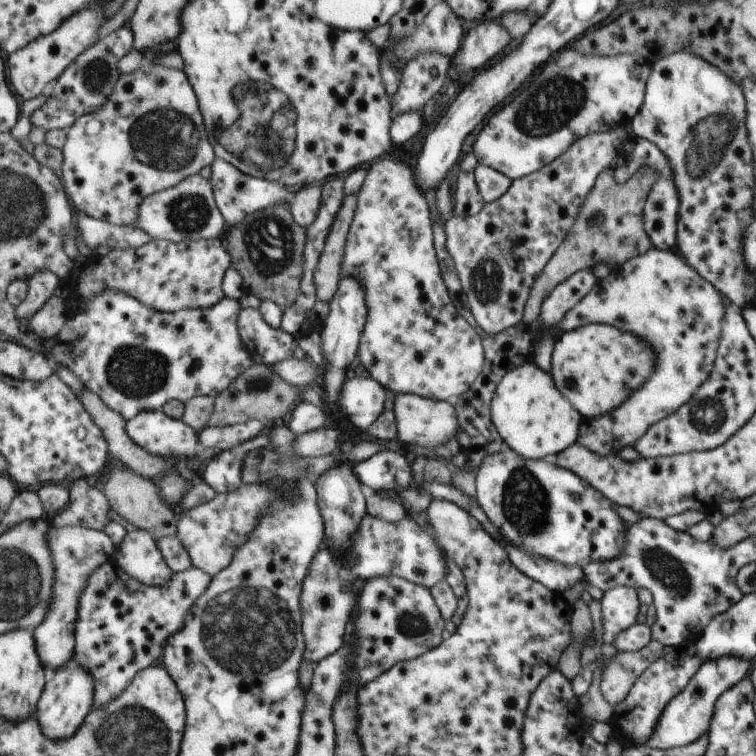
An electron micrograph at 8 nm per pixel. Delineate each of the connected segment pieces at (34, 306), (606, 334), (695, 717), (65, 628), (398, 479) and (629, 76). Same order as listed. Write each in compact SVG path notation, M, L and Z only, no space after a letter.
M44 270L41 274L30 278L30 291L26 301L18 306L19 319L33 319L44 309L44 306L54 297L61 279L53 272Z
M591 323L557 336L553 351L554 380L582 418L601 417L621 406L652 373L654 352L647 343L617 327Z
M723 657L716 661L707 661L702 670L698 670L698 678L694 678L694 682L690 682L690 686L686 686L686 690L682 690L682 694L674 698L674 706L666 710L666 718L662 718L662 730L658 730L658 738L650 742L650 747L659 750L672 749L688 746L699 740L709 731L717 702L722 694L726 694L728 690L749 677L750 670L752 662L742 661L739 657Z
M53 523L47 532L47 542L55 563L55 586L49 614L34 634L39 643L41 658L51 674L74 658L77 652L77 623L81 614L79 607L82 596L95 571L106 565L112 556L117 555L118 547L105 531L76 526L58 527Z
M381 450L353 466L353 474L366 491L400 492L410 487L410 458L392 450Z
M572 48L560 50L527 83L526 88L516 94L512 102L508 102L503 109L500 108L488 118L487 126L482 128L474 144L473 154L479 163L514 181L550 165L550 162L561 157L575 141L589 133L604 132L617 127L629 129L633 117L644 105L645 83L649 79L651 62L630 54L600 57L580 54Z

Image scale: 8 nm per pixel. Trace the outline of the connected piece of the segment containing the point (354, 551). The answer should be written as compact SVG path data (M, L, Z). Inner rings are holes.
M367 512L361 519L357 532L351 538L351 545L347 549L335 549L328 543L324 543L310 564L301 601L305 615L305 660L318 664L333 653L337 653L345 645L354 627L354 620L358 616L360 594L363 594L365 587L371 581L382 576L396 576L432 589L439 581L445 579L445 560L438 542L434 541L429 532L413 519L405 516L398 523L392 523L380 517L373 517Z

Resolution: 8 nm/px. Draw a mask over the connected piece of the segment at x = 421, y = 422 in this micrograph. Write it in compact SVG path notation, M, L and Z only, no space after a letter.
M398 393L394 398L395 422L397 425L397 438L410 446L416 445L432 448L444 445L457 433L456 410L447 402L440 399L425 398L411 393Z

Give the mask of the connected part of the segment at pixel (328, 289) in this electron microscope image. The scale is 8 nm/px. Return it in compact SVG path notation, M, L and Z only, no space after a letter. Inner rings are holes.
M351 195L343 200L340 211L336 214L334 224L330 228L325 241L323 260L318 264L318 282L316 292L318 300L324 302L324 306L330 303L334 294L338 291L338 282L341 279L343 251L346 238L357 208L357 196Z

